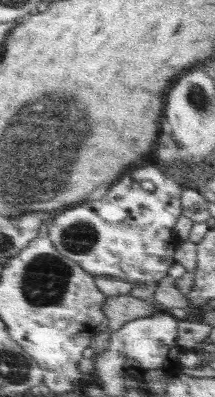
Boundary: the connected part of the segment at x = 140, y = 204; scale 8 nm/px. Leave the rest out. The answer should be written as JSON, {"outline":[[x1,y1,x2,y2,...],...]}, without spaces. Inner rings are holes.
{"outline":[[144,165,114,183,102,199,85,201,65,208,52,219,50,239,64,257,75,261,84,271,93,276,120,278,133,285,130,294,138,299,155,303,154,292,161,279,175,263,178,241,172,228,182,215,180,196,183,185,168,178,156,165]]}

